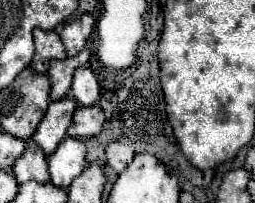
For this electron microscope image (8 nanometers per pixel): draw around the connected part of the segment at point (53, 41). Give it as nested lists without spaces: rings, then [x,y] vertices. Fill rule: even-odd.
[[[35,29],[33,37],[35,37],[35,55],[33,55],[31,69],[35,73],[47,73],[47,67],[49,67],[51,59],[67,57],[65,47],[63,47],[63,43],[61,43],[61,39],[55,31]]]

